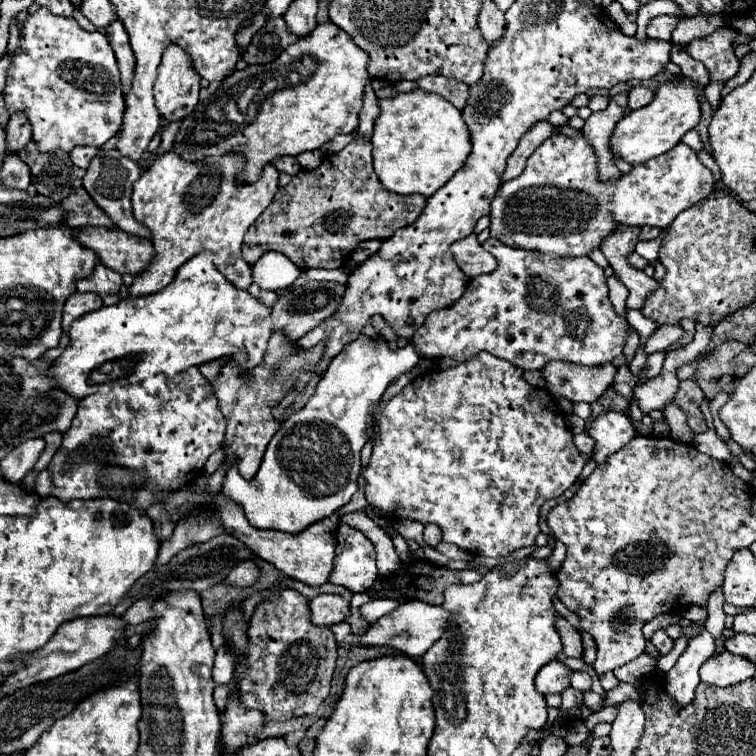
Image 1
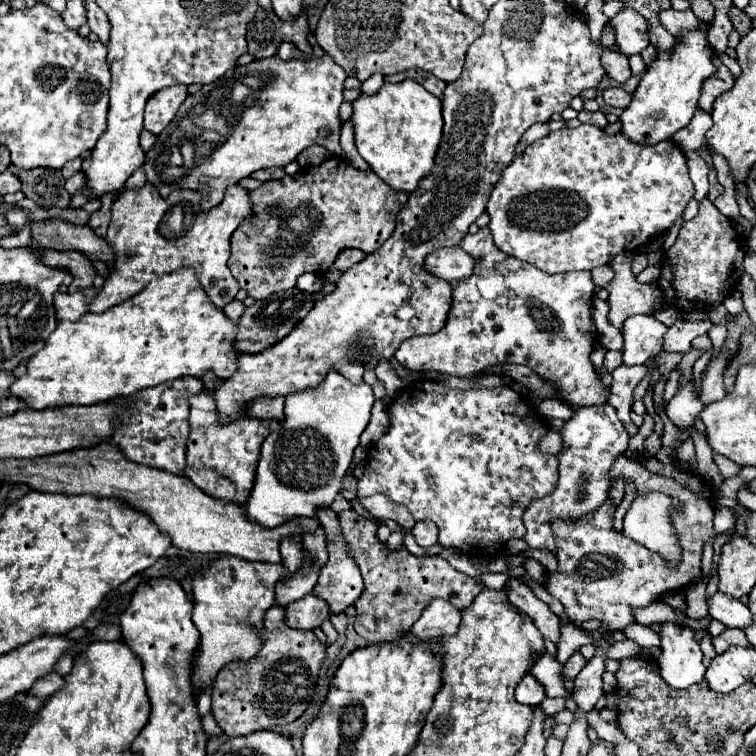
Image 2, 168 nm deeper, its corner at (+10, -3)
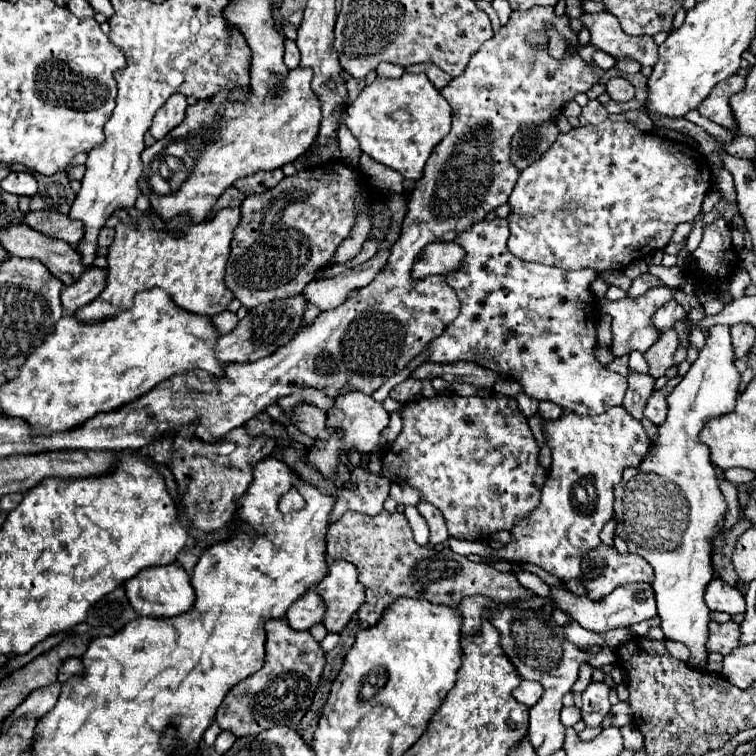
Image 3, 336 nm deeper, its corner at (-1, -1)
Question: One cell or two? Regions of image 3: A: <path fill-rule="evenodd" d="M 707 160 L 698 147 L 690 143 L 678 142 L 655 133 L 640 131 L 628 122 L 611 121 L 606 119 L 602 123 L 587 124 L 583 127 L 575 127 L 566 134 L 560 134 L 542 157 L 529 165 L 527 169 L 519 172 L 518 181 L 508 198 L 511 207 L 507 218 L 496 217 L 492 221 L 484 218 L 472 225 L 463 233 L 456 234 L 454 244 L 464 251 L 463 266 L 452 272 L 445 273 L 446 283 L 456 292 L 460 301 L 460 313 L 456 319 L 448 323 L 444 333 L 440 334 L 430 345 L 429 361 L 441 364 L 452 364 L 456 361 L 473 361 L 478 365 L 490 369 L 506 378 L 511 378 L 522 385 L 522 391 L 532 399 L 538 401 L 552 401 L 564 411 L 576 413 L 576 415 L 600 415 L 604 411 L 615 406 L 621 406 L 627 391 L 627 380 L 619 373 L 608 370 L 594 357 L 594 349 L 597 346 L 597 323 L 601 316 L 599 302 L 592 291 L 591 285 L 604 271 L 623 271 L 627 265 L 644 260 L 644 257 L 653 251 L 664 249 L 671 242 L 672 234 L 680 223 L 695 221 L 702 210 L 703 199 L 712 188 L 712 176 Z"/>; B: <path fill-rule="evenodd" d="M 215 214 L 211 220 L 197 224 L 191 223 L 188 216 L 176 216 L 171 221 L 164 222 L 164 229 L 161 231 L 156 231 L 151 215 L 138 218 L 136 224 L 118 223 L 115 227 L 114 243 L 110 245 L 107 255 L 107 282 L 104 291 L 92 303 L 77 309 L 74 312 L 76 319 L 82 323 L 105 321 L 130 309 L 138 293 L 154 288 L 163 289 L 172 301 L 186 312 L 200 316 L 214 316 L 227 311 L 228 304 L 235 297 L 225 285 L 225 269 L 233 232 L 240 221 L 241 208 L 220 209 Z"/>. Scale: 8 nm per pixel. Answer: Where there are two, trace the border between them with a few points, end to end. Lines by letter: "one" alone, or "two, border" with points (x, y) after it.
A: two, border (507, 218), (509, 234), (506, 245), (515, 256), (564, 269), (592, 268), (598, 273)
B: one

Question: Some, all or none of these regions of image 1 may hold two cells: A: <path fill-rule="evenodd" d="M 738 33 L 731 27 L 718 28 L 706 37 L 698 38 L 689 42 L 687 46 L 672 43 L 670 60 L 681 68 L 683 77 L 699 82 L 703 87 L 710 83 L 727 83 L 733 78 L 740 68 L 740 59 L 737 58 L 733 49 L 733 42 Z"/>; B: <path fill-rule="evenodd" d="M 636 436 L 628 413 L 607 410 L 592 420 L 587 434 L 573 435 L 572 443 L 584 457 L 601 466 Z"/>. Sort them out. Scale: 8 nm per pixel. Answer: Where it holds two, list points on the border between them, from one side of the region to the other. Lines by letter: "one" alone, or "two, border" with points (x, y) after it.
A: two, border (685, 47), (685, 50), (692, 57), (702, 63), (710, 82)
B: two, border (587, 433), (594, 442), (589, 457)

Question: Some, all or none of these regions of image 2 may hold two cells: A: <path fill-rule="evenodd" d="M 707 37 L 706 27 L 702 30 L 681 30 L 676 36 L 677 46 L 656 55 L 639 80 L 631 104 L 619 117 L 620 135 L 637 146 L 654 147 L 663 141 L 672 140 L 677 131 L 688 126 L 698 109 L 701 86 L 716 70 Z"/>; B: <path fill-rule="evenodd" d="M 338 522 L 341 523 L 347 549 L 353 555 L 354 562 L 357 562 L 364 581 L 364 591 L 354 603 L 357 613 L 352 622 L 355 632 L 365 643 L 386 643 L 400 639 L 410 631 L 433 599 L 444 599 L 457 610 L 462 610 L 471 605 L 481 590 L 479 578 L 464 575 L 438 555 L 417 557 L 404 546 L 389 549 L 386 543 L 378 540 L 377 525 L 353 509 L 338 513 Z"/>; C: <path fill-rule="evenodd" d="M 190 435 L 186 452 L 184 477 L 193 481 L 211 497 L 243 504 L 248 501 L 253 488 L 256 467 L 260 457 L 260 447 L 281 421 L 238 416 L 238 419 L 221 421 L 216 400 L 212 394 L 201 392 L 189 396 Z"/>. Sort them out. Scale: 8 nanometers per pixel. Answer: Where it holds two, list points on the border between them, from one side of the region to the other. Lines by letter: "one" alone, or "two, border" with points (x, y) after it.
A: one
B: one
C: one

